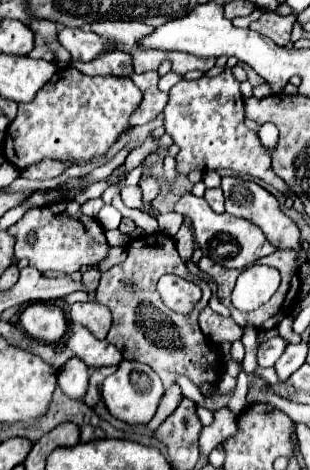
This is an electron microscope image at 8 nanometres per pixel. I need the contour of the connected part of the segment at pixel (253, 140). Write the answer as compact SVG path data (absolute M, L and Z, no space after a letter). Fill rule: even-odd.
M231 67L215 77L203 75L195 81L181 81L169 91L169 105L165 107L165 131L179 145L177 171L187 175L189 171L219 171L231 169L239 175L251 175L267 181L281 193L285 193L285 181L277 177L271 169L271 155L261 149L255 131L247 129L245 119L245 99L239 91L239 81L233 77Z

